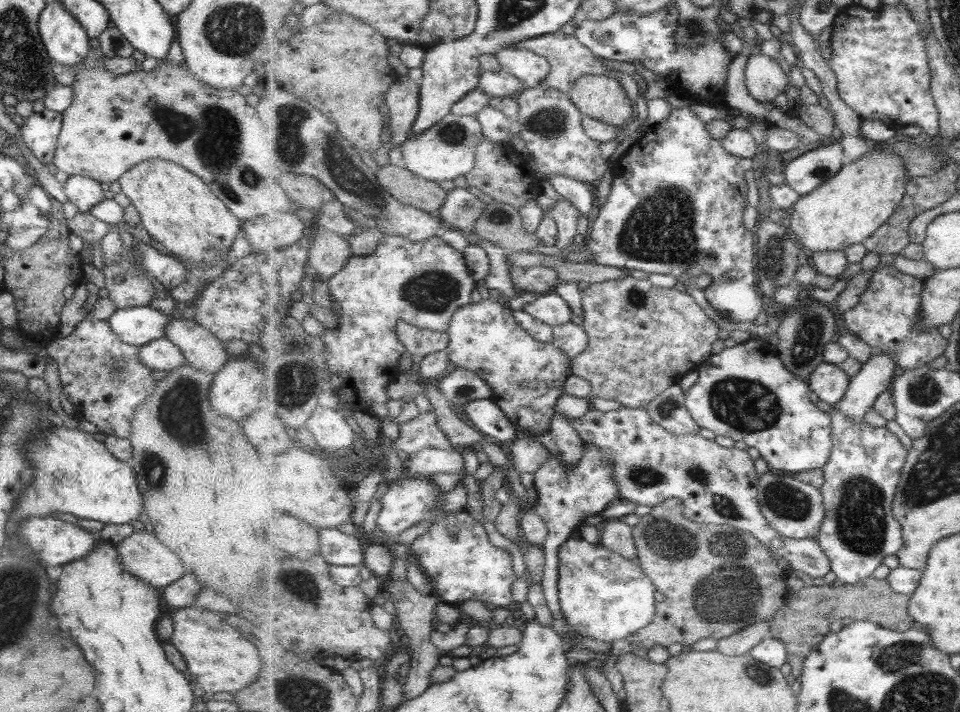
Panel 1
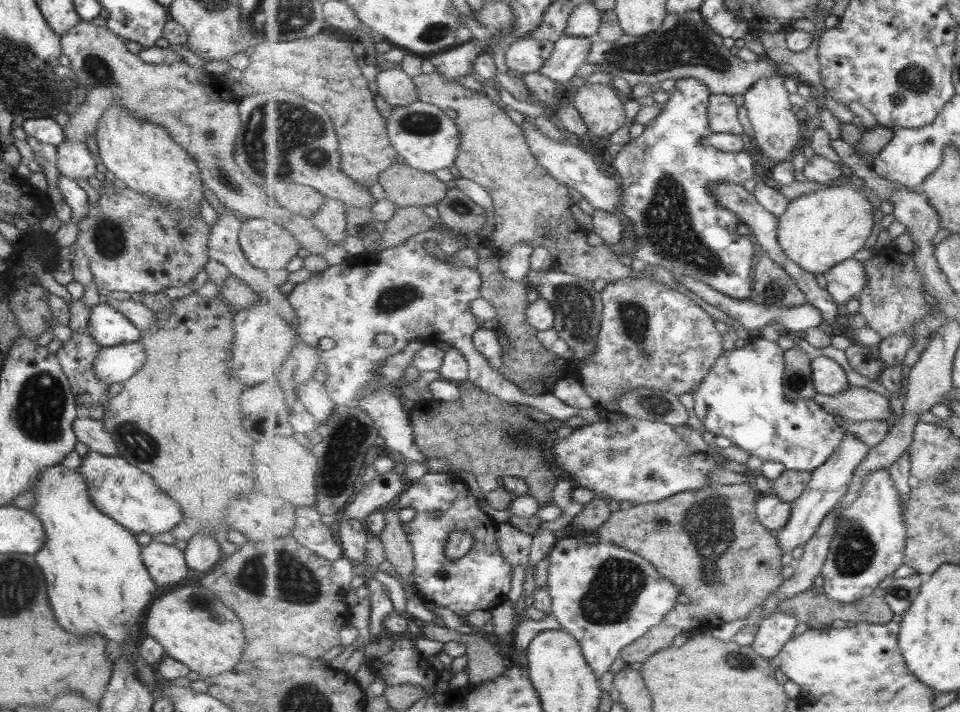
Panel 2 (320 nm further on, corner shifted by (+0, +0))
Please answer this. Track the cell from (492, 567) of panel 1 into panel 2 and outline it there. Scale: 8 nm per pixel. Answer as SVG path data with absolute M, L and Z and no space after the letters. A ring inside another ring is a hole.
M426 473L407 485L396 506L399 510L412 508L416 512L412 521L403 524L403 529L412 542L416 562L413 580L422 600L449 608L462 619L474 610L491 611L507 601L513 566L501 554L500 524L479 508L477 498L460 476ZM435 512L442 514L435 518ZM461 529L468 530L475 542L463 558L451 560L446 555L446 544L451 532Z

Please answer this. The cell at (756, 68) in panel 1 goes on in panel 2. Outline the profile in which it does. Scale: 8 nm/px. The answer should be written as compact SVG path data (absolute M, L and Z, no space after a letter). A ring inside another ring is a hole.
M783 73L771 78L761 78L744 94L744 106L747 108L755 131L755 143L760 147L762 153L777 163L791 160L793 152L801 147L799 121L802 116L789 102L789 92L783 84L784 78Z

